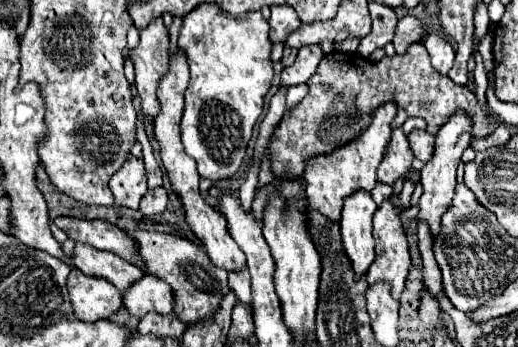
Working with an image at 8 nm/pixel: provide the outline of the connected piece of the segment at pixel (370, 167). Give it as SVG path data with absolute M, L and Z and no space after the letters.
M393 100L383 102L373 112L371 124L355 140L347 142L347 146L335 148L331 154L319 154L307 160L301 178L307 182L305 194L311 208L319 210L331 220L339 220L345 196L349 196L355 190L373 190L373 186L377 184L377 166L383 160L385 146L391 136L391 120L395 118L395 114L397 114L397 104Z

